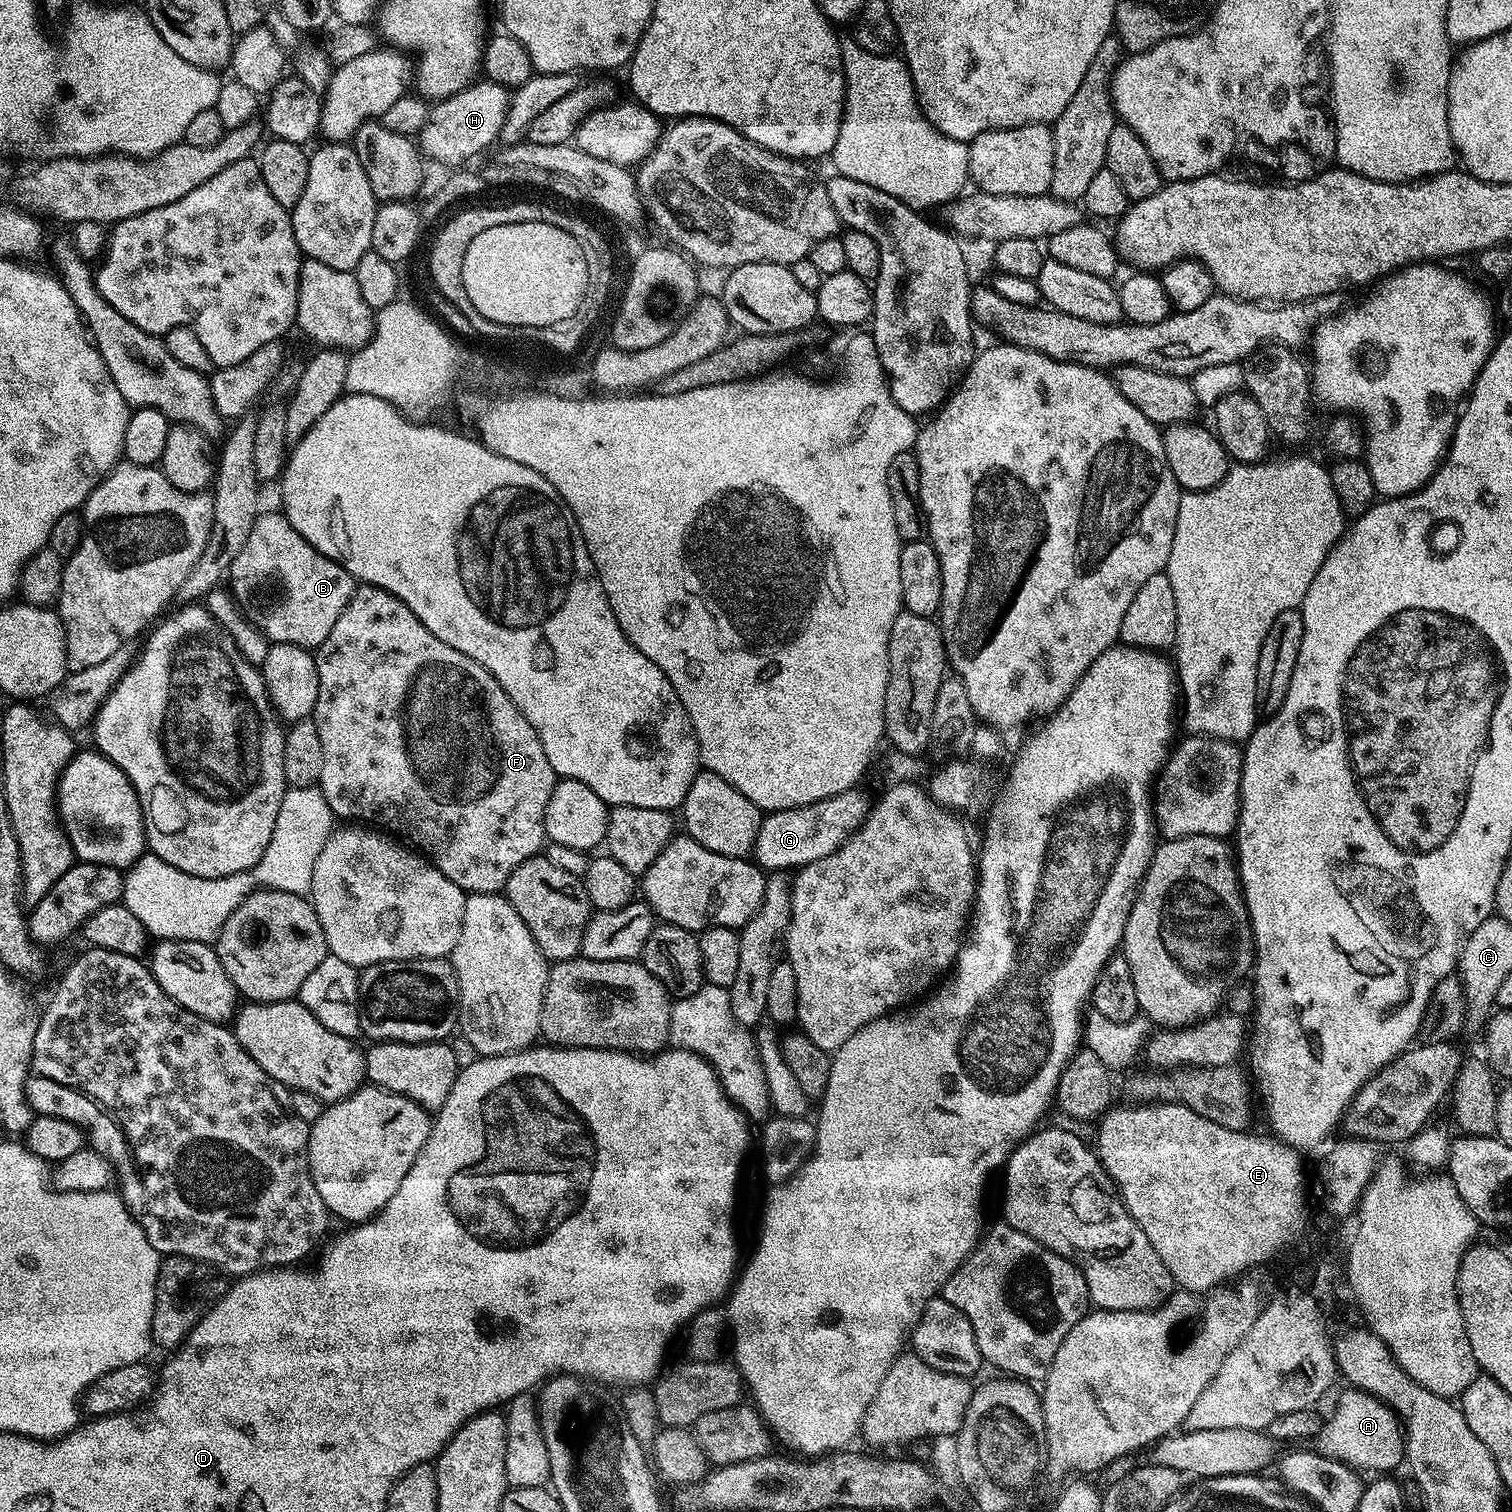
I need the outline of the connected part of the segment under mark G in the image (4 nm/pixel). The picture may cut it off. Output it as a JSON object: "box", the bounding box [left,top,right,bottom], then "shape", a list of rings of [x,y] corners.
{"box":[755,790,869,870],"shape":[[[856,790],[843,792],[810,806],[767,813],[761,819],[758,830],[755,863],[765,870],[799,870],[838,850],[838,846],[860,827],[868,814],[869,801],[864,801],[858,793]]]}

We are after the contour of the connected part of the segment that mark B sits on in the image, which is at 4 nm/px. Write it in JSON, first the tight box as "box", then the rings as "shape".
{"box":[230,511,357,650],"shape":[[[265,511],[257,516],[254,522],[254,530],[250,530],[250,538],[246,538],[246,546],[242,546],[242,554],[238,554],[238,558],[234,558],[230,573],[230,581],[232,580],[232,584],[230,583],[231,591],[237,601],[246,609],[247,615],[251,617],[256,626],[260,628],[272,644],[293,644],[299,648],[315,650],[319,648],[322,642],[326,642],[326,638],[330,635],[330,630],[334,630],[334,622],[338,622],[338,614],[342,614],[342,610],[346,610],[350,598],[356,593],[357,581],[353,580],[351,574],[337,560],[326,558],[317,548],[310,546],[310,542],[306,542],[306,538],[302,538],[302,534],[298,534],[298,530],[294,530],[294,526],[290,526],[288,517],[284,515],[283,511],[267,512]]]}

